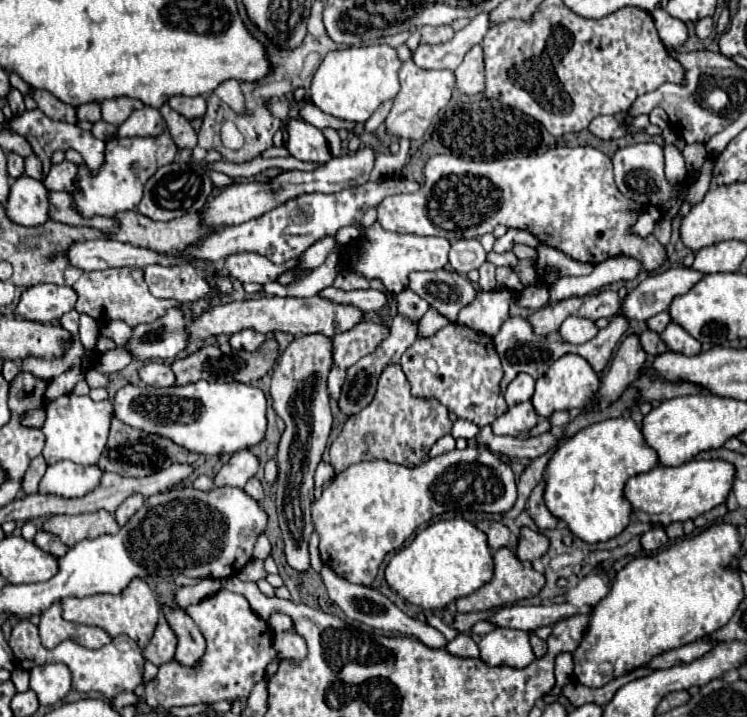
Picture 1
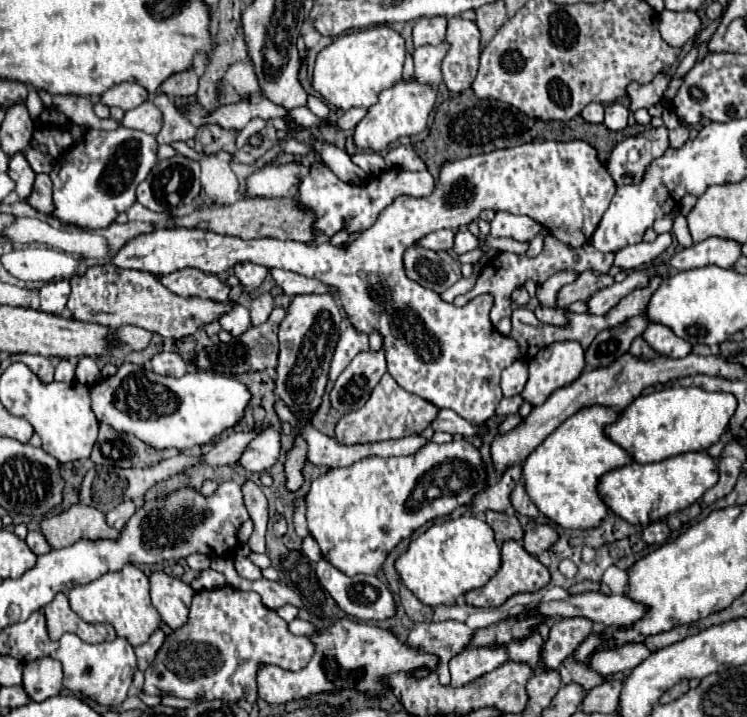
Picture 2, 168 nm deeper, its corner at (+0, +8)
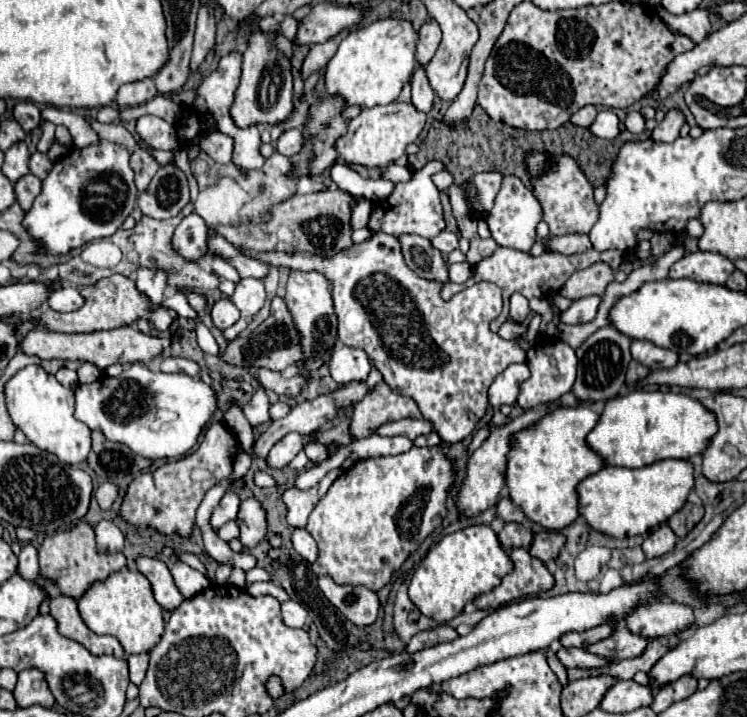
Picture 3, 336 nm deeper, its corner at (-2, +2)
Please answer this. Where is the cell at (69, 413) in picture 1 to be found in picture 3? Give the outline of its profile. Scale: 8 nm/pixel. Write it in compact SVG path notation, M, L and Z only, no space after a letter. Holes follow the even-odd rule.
M25 366L7 382L5 396L13 424L31 444L55 454L65 464L79 464L87 460L91 450L91 430L73 416L73 390L61 386L55 376L47 374L41 366Z

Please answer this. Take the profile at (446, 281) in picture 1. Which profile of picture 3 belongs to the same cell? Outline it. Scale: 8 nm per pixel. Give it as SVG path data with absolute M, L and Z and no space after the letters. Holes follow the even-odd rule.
M401 234L397 240L401 244L405 264L413 272L417 272L421 278L437 280L441 284L447 282L447 262L427 238L417 234Z

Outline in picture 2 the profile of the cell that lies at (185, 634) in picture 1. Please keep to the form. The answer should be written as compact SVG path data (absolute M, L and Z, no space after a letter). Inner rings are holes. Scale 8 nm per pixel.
M153 572L149 580L151 580L151 600L155 610L161 614L161 620L171 630L177 630L179 626L187 624L187 614L195 590L191 590L191 586L181 580L167 576L165 572Z

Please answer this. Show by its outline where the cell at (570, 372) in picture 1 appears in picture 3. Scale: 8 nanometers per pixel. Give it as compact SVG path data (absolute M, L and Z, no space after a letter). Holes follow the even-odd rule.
M551 342L551 344L535 344L529 352L527 352L527 364L531 370L531 376L521 382L519 386L519 396L517 396L517 404L523 410L535 408L539 404L545 402L555 402L559 400L563 394L571 392L571 386L575 382L575 374L577 374L577 356L575 350L569 348L565 342Z

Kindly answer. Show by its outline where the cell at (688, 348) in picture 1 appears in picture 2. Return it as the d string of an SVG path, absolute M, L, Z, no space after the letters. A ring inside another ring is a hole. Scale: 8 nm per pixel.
M651 324L643 332L643 338L659 354L665 354L665 356L671 356L671 358L685 358L687 354L691 354L691 348L693 348L687 340L679 338L673 330L667 330L667 326L659 326L659 324Z

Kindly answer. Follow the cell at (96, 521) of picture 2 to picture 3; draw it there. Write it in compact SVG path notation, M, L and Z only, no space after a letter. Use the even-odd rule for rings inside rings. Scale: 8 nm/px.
M79 522L75 528L67 532L57 532L43 540L39 548L39 566L41 576L49 582L53 582L61 594L67 594L75 600L79 600L87 588L91 588L95 582L105 580L109 574L121 570L125 566L125 556L121 552L117 554L101 554L95 546L95 532L87 522Z

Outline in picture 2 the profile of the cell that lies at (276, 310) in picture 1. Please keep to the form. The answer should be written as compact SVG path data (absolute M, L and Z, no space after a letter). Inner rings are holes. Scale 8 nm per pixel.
M97 264L85 270L81 276L73 276L71 280L71 296L67 302L67 308L73 312L73 318L81 322L97 322L107 328L119 328L125 324L145 328L149 332L159 332L165 338L183 338L189 334L195 334L201 326L217 322L227 310L231 310L233 302L207 302L207 298L179 298L171 290L167 290L153 274L141 272L141 270L123 270L115 264Z

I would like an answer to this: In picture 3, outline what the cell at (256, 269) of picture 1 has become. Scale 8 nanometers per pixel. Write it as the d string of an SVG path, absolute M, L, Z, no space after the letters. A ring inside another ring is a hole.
M243 278L237 284L235 294L231 296L231 302L239 308L241 316L239 316L237 324L233 324L233 328L227 328L223 332L227 340L235 340L253 322L253 316L263 308L263 304L265 304L265 286L263 286L263 282L257 280L257 278Z

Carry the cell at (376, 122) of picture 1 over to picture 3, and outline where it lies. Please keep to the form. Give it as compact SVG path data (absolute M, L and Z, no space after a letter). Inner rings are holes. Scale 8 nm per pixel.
M293 128L293 130L285 130L279 138L277 138L277 142L273 142L273 148L275 148L275 152L279 152L279 154L283 154L283 156L295 156L299 150L301 150L301 146L303 146L303 134L297 130L297 128Z

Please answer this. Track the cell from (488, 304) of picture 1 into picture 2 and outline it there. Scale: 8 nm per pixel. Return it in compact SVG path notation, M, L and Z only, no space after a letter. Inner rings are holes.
M547 234L545 236L545 244L543 244L543 250L539 256L535 258L527 258L527 256L519 256L519 254L511 254L511 252L499 252L493 260L491 260L491 266L489 266L489 274L487 274L487 266L481 270L481 276L475 284L475 288L463 296L457 296L455 298L455 306L465 306L467 302L471 302L471 298L477 298L479 294L491 294L493 296L493 308L491 308L491 322L497 326L501 318L510 317L512 314L512 301L511 292L519 286L525 284L525 280L533 280L535 284L543 284L549 276L553 276L555 272L561 272L561 270L577 270L577 272L583 272L583 270L591 270L593 274L603 274L603 272L609 272L609 268L613 266L614 253L601 253L599 250L595 250L591 244L585 244L575 250L575 248L569 248L565 246L563 242L559 242L555 236Z

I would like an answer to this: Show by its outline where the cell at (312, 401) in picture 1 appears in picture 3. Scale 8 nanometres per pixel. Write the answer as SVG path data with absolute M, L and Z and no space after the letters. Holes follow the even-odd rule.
M289 272L285 302L289 306L297 330L301 332L303 360L307 368L317 368L325 364L337 342L337 316L333 310L329 282L319 272Z

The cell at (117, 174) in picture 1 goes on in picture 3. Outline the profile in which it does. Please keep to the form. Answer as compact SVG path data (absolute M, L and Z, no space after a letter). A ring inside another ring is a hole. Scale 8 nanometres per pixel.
M101 140L99 144L87 148L73 148L67 156L55 162L49 176L43 180L41 194L33 202L33 206L25 212L25 220L21 222L29 236L39 242L39 252L63 256L73 248L81 248L91 240L113 236L125 218L131 214L137 200L137 188L133 184L133 170L129 166L129 152L113 142Z

